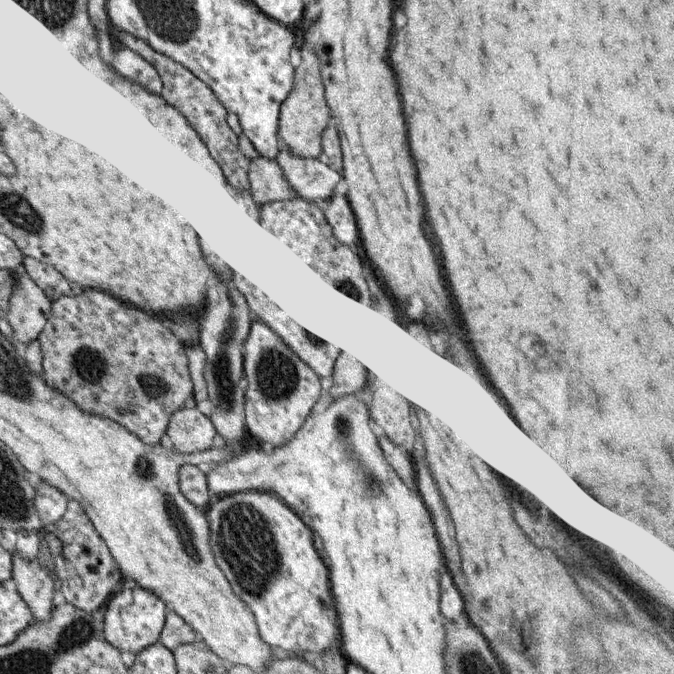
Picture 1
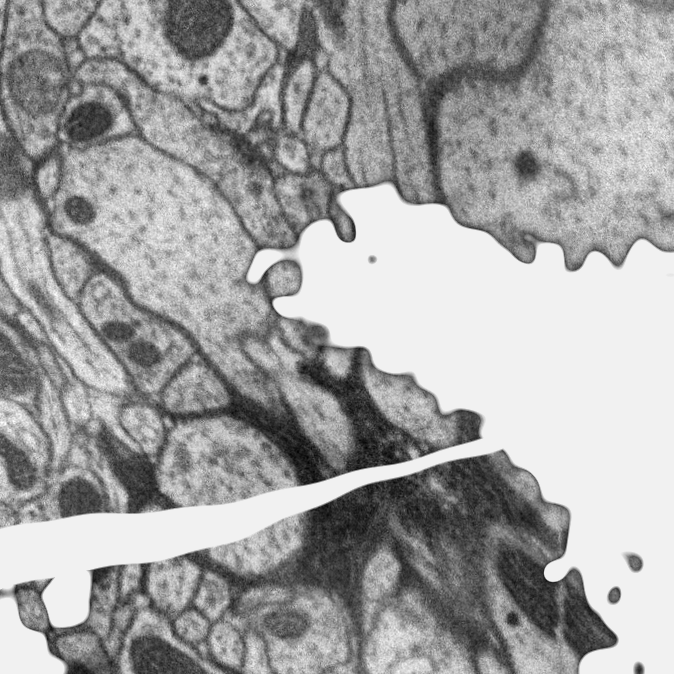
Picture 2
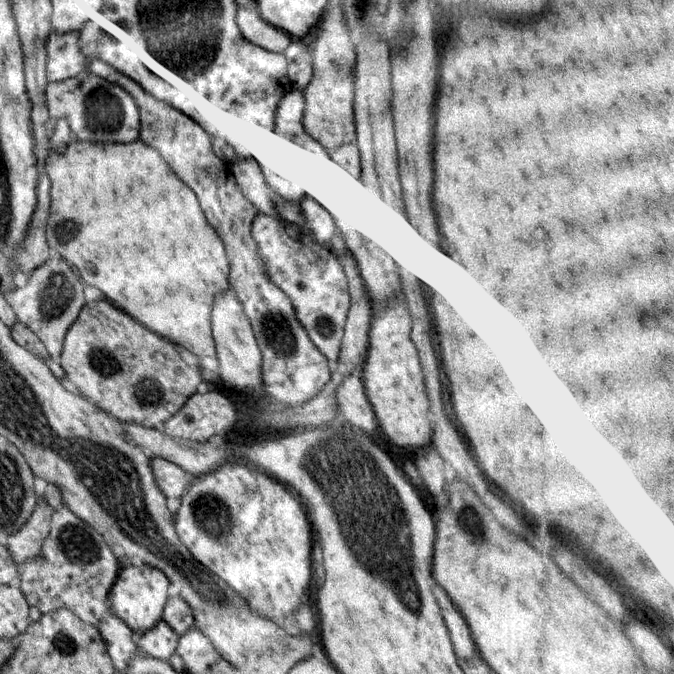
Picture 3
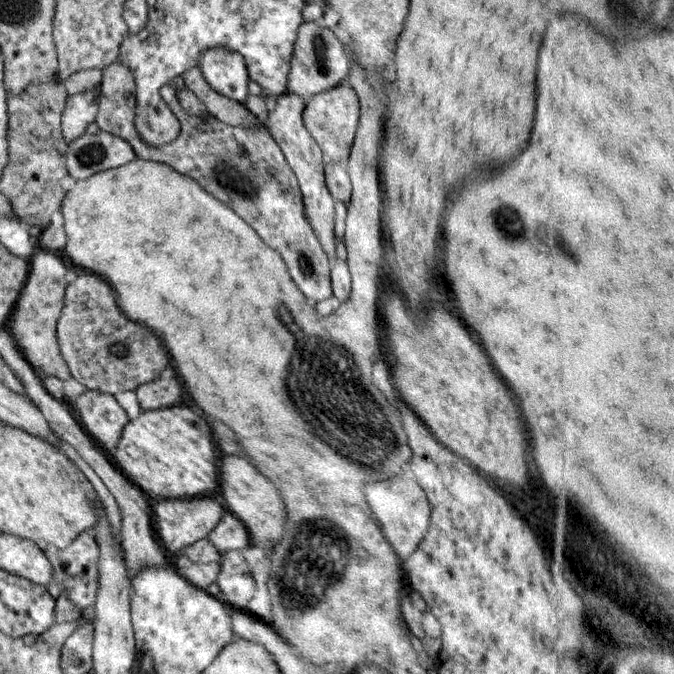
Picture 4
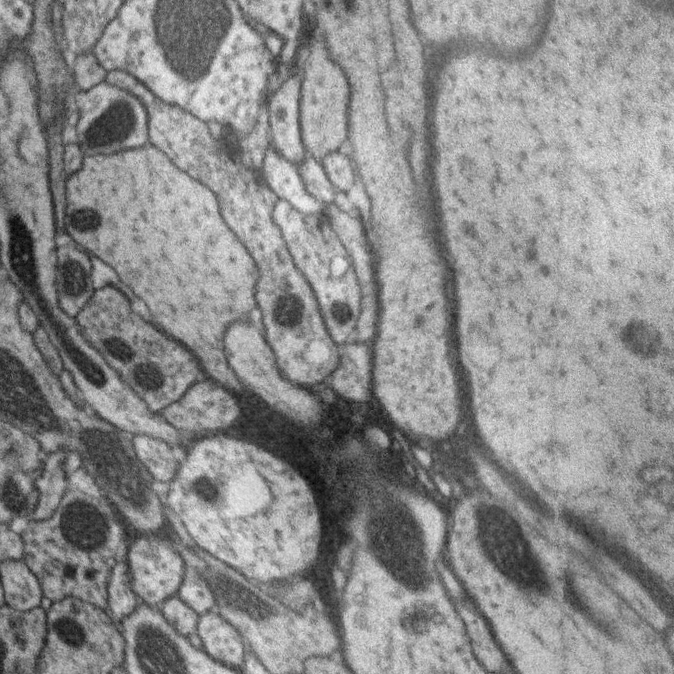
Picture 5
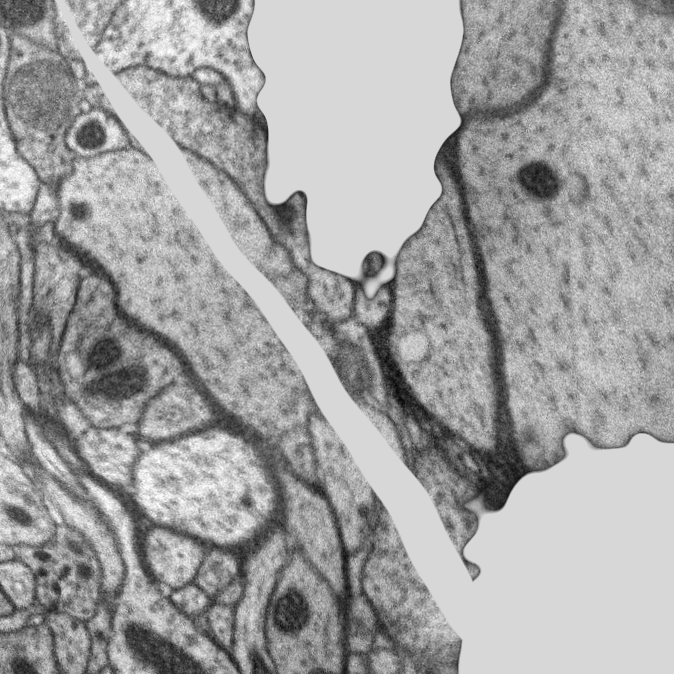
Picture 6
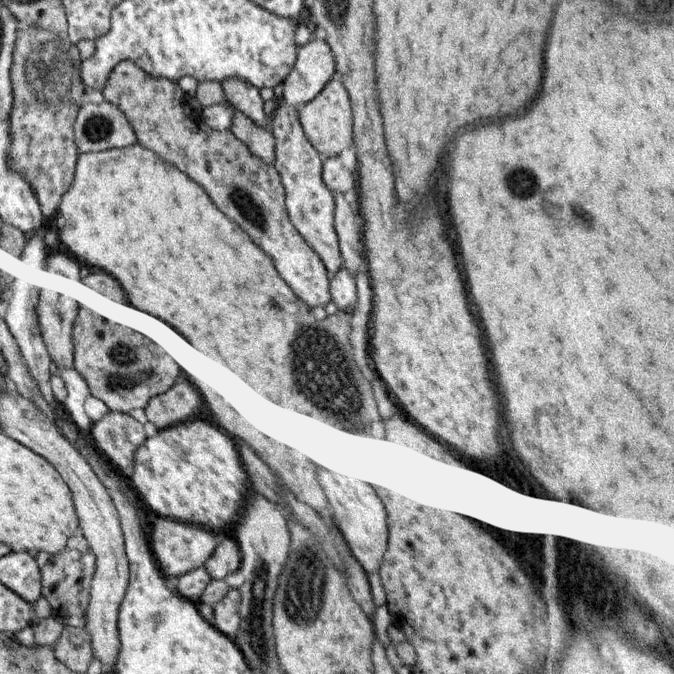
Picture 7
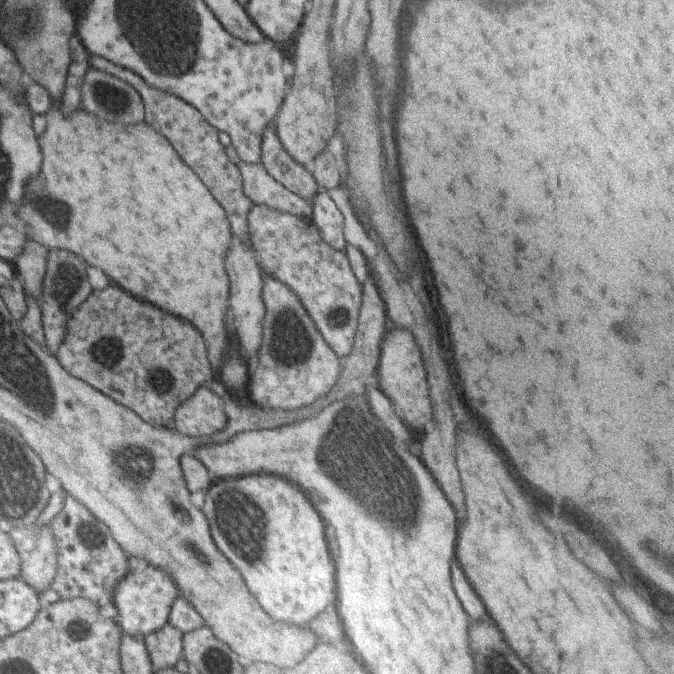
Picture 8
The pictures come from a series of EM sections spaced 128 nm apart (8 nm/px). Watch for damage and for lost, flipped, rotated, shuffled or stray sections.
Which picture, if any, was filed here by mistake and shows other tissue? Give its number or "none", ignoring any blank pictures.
none

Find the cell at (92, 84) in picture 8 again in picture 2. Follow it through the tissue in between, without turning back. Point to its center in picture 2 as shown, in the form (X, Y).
(96, 114)

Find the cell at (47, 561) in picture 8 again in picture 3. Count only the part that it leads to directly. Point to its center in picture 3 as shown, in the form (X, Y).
(24, 545)

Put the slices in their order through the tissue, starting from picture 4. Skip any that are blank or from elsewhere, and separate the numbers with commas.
4, 7, 6, 2, 5, 3, 8, 1

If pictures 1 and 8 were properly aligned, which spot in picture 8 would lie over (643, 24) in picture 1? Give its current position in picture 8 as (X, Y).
(626, 45)

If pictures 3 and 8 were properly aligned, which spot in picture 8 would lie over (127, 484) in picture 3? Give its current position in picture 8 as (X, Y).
(137, 473)

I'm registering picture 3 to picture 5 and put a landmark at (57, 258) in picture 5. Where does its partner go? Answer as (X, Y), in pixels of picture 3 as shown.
(45, 274)

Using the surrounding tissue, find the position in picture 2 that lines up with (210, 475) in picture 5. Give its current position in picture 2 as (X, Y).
(212, 459)

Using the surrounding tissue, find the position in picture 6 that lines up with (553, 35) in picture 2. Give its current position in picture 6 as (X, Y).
(568, 35)

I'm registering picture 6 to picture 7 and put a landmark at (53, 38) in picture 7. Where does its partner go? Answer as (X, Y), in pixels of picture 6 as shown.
(44, 65)

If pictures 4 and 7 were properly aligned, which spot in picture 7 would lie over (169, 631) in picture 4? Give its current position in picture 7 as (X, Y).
(168, 652)

